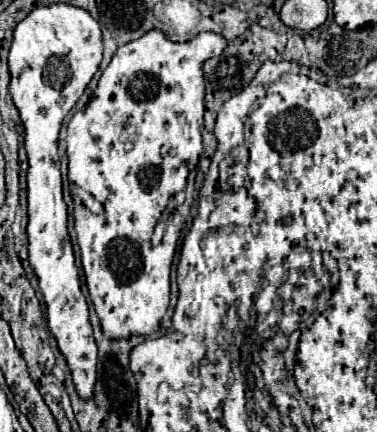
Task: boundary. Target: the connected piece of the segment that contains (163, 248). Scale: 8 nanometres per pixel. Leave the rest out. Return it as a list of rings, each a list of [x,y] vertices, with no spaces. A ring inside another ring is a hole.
[[[153,29],[141,39],[117,49],[85,109],[77,111],[67,125],[69,181],[91,193],[103,205],[99,215],[91,215],[78,197],[73,200],[75,233],[85,283],[107,339],[153,335],[159,331],[161,319],[169,309],[171,263],[179,233],[189,215],[189,205],[193,203],[197,163],[203,155],[201,127],[205,113],[205,81],[201,65],[209,57],[221,55],[225,47],[225,37],[217,33],[199,33],[187,43],[173,43],[161,31]],[[177,193],[185,193],[185,203],[175,207],[171,217],[165,219],[165,209]]]

